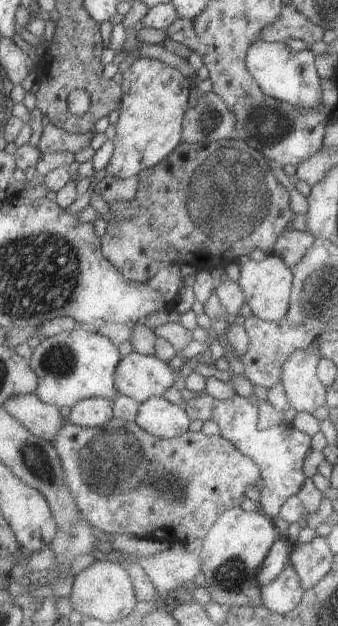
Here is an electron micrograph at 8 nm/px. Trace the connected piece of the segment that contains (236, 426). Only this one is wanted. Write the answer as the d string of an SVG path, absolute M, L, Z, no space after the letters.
M202 391L196 397L185 401L183 406L192 420L215 421L224 438L233 442L243 454L246 454L246 457L257 462L261 469L261 479L257 484L260 493L259 503L270 518L278 518L286 501L298 495L308 479L303 465L308 451L312 448L313 437L298 431L290 423L274 425L270 429L258 427L258 419L260 419L258 407L250 401L250 398L246 399L238 395L222 400Z

